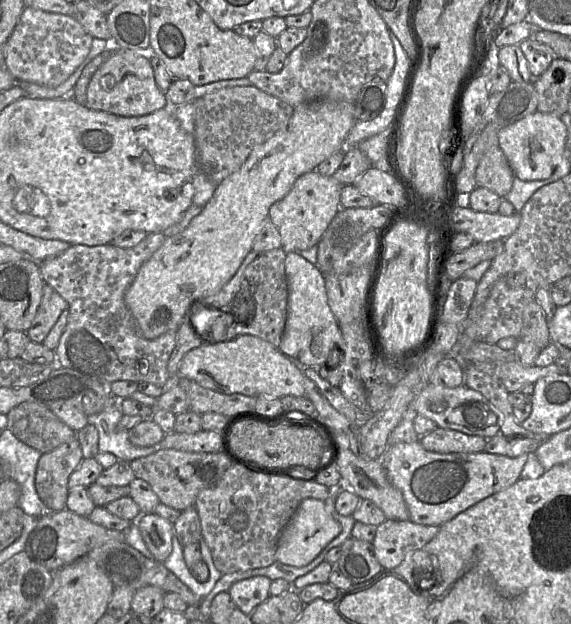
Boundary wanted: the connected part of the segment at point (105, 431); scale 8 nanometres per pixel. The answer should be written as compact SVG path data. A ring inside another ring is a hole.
M120 405L105 408L98 414L88 416L88 423L98 431L98 449L102 453L112 453L118 460L131 462L162 449L160 444L149 447L134 446L129 440L128 430L118 430L122 417Z

